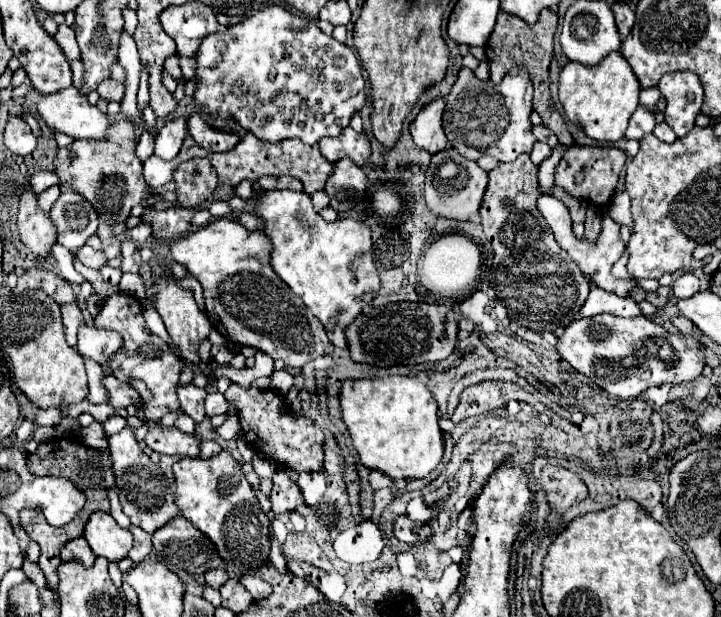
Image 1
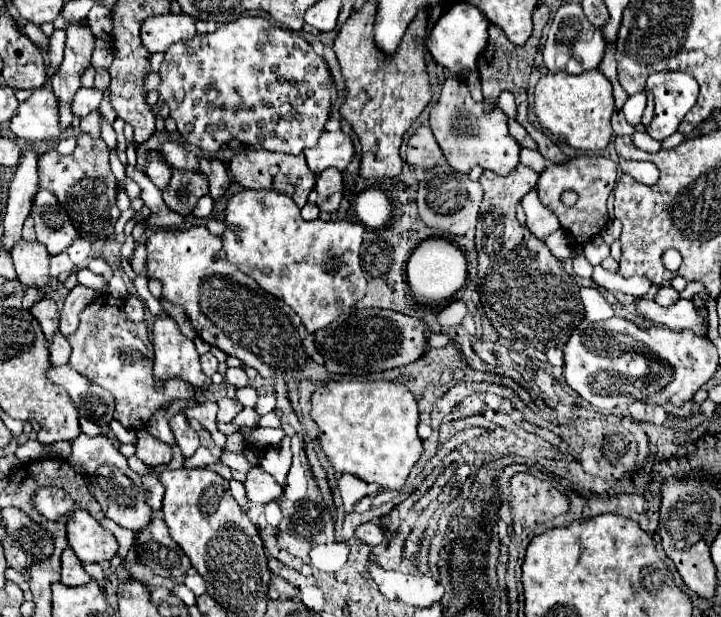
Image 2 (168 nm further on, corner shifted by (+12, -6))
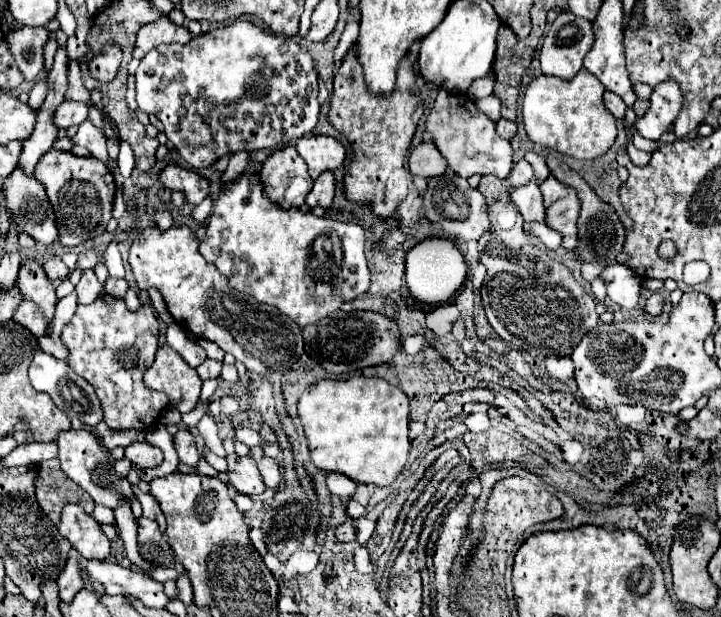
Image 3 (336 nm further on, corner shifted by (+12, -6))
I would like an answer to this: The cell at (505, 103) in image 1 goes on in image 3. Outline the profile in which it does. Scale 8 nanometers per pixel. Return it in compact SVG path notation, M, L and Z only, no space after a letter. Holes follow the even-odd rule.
M440 88L434 108L426 118L426 130L432 134L436 148L458 176L470 178L474 174L492 174L498 178L508 178L514 164L510 140L496 134L496 124L476 108L468 94L452 94Z

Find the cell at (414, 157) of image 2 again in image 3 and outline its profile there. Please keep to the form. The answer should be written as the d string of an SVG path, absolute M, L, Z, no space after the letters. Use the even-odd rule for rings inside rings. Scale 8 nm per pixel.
M424 140L412 148L410 158L408 158L408 166L414 176L432 178L432 176L440 176L446 170L446 160L436 150L432 140Z

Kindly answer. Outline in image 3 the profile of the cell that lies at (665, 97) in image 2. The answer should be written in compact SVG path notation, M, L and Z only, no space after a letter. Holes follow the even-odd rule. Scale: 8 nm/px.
M676 80L660 82L652 96L648 112L636 120L636 128L640 136L648 140L658 140L666 130L672 128L680 108L684 106L684 92Z

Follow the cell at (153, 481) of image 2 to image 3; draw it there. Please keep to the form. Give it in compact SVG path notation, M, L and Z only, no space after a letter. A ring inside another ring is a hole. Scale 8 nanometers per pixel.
M132 486L132 488L134 488L134 496L136 496L136 500L142 504L142 512L144 512L144 516L150 518L150 520L156 520L156 522L160 524L160 530L164 532L164 530L166 530L166 520L164 520L164 512L162 512L158 500L156 500L150 492L142 492L138 486Z

